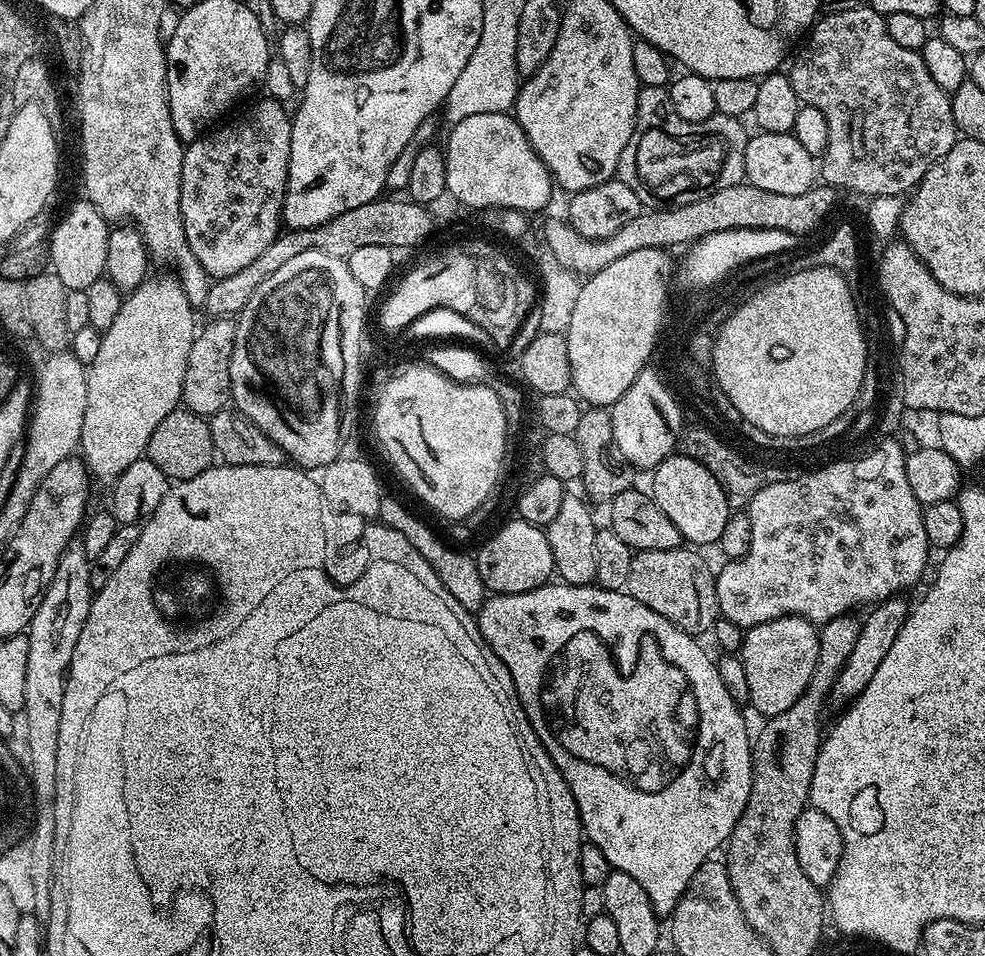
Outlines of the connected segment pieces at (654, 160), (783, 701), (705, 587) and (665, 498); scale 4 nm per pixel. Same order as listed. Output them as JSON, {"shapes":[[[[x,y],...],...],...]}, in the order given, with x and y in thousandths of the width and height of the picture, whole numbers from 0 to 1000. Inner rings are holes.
{"shapes":[[[[651,91],[644,136],[640,149],[636,149],[636,157],[631,157],[631,165],[625,171],[625,184],[648,203],[651,211],[686,211],[691,207],[718,205],[720,201],[737,199],[737,195],[756,191],[755,166],[759,147],[750,126],[728,119],[717,123],[717,128],[696,128],[696,123],[684,119],[677,91]]],[[[815,644],[786,646],[782,651],[774,651],[774,655],[758,658],[749,683],[757,701],[758,735],[764,736],[776,751],[794,747],[794,743],[802,743],[826,705],[831,679],[829,654]]],[[[698,571],[684,575],[647,576],[640,588],[636,616],[638,622],[652,630],[652,634],[664,638],[664,642],[672,642],[676,651],[699,663],[712,663],[718,657],[720,660],[729,647],[725,598],[707,577],[710,576]]],[[[691,475],[677,477],[661,495],[662,510],[660,518],[667,529],[688,550],[691,562],[699,570],[726,570],[733,563],[733,554],[737,551],[741,539],[741,522],[739,516],[730,507],[717,488],[705,479]]]]}

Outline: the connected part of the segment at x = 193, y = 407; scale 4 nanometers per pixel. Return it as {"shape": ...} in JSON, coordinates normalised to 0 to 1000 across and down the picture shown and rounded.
{"shape":[[[215,333],[212,339],[198,348],[193,362],[192,381],[189,383],[188,399],[185,400],[186,426],[197,433],[213,437],[218,431],[226,431],[232,426],[236,413],[234,400],[234,374],[238,370],[240,335],[236,333]]]}

